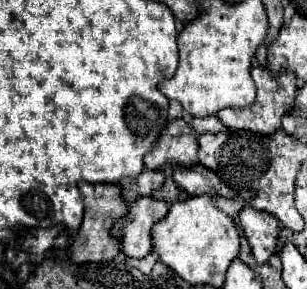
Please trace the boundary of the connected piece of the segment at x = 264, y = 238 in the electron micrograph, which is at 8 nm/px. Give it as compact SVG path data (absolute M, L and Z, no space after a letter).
M244 206L240 212L240 226L252 246L252 254L260 264L266 264L268 258L276 252L276 238L280 232L278 220L262 210Z

